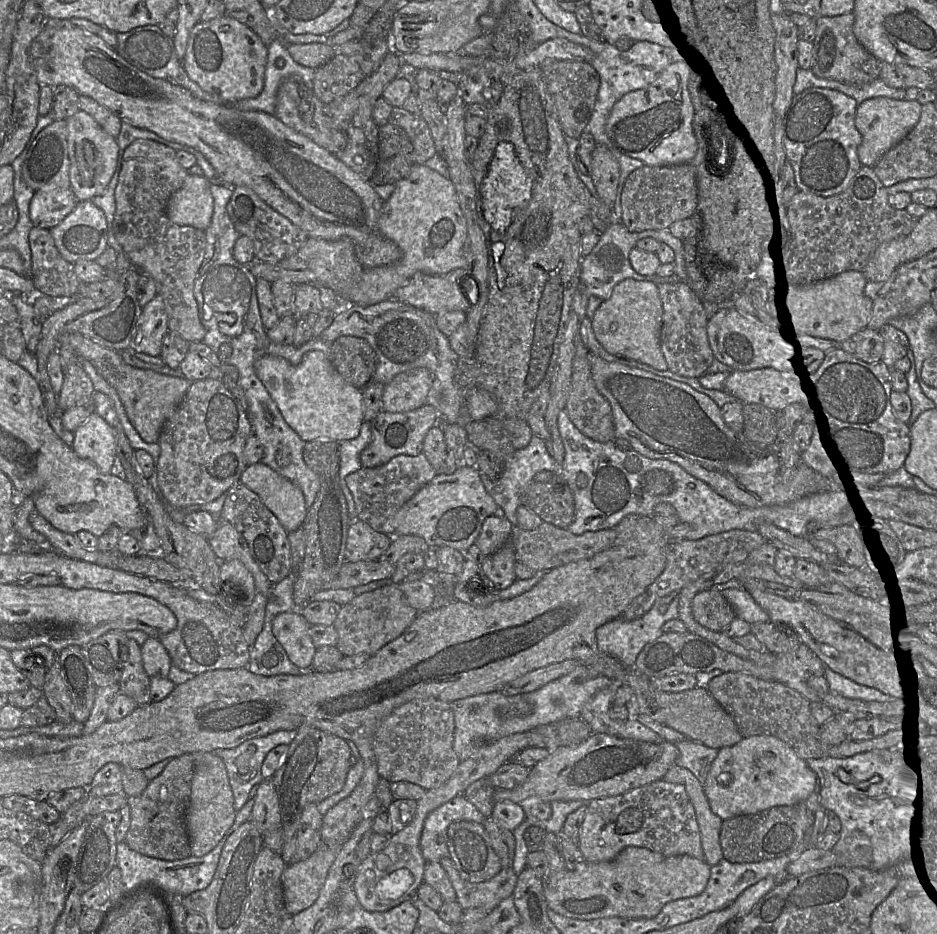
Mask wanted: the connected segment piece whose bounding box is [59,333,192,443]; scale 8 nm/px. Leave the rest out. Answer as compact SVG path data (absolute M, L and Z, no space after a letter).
M80 333L63 334L59 341L60 344L68 344L78 359L89 361L117 391L130 422L141 438L147 443L158 443L165 422L181 402L192 382L132 367L123 360L121 352L104 347Z

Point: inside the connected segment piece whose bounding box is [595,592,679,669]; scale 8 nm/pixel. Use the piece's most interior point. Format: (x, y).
(624, 640)

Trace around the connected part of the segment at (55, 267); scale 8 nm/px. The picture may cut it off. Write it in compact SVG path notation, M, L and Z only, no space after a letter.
M34 226L29 233L32 253L30 277L39 294L74 298L81 281L72 263L65 260L56 247L49 229Z

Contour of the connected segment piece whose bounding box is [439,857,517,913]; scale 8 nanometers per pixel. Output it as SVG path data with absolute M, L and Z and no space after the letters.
M443 857L439 864L446 871L456 892L456 900L463 910L480 908L489 913L513 894L517 883L517 875L512 867L502 868L488 881L470 883L461 878L450 857Z

